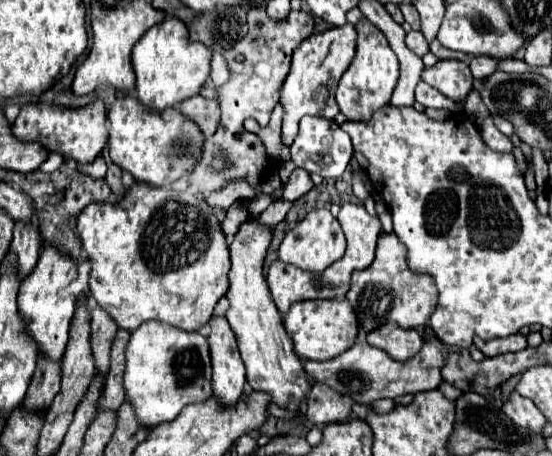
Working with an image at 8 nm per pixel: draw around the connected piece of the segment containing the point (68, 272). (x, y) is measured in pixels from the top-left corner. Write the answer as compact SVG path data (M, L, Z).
M44 244L36 268L20 284L18 308L24 332L36 342L38 352L42 352L48 360L60 360L68 344L68 330L76 312L76 298L68 292L68 284L76 278L76 274L76 262L62 256L52 246Z

